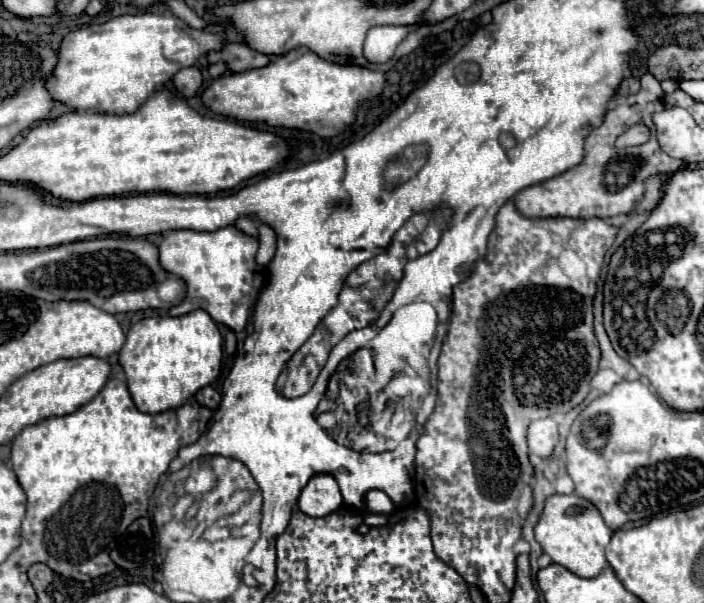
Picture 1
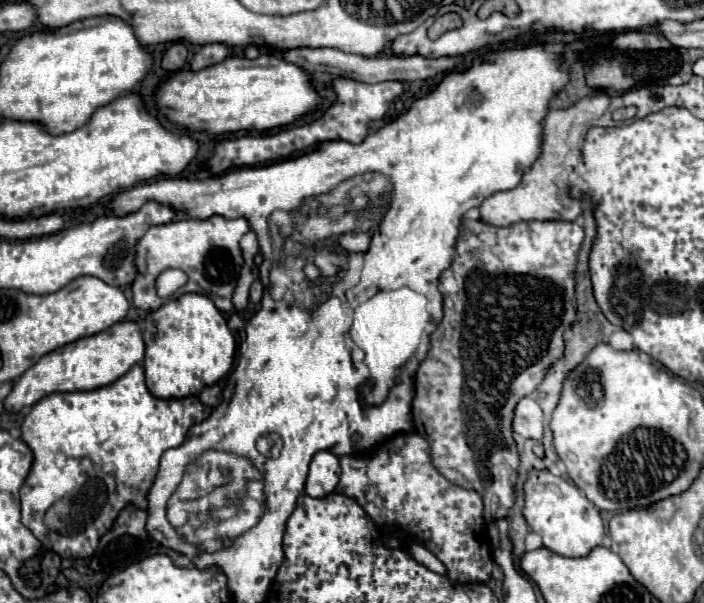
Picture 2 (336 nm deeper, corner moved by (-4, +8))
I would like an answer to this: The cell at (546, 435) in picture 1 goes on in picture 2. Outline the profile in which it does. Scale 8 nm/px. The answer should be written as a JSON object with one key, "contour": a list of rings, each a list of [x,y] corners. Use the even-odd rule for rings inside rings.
{"contour":[[[526,396],[518,402],[512,428],[522,438],[542,440],[542,436],[544,436],[544,414],[542,414],[542,408],[538,406],[538,402],[534,398]]]}

